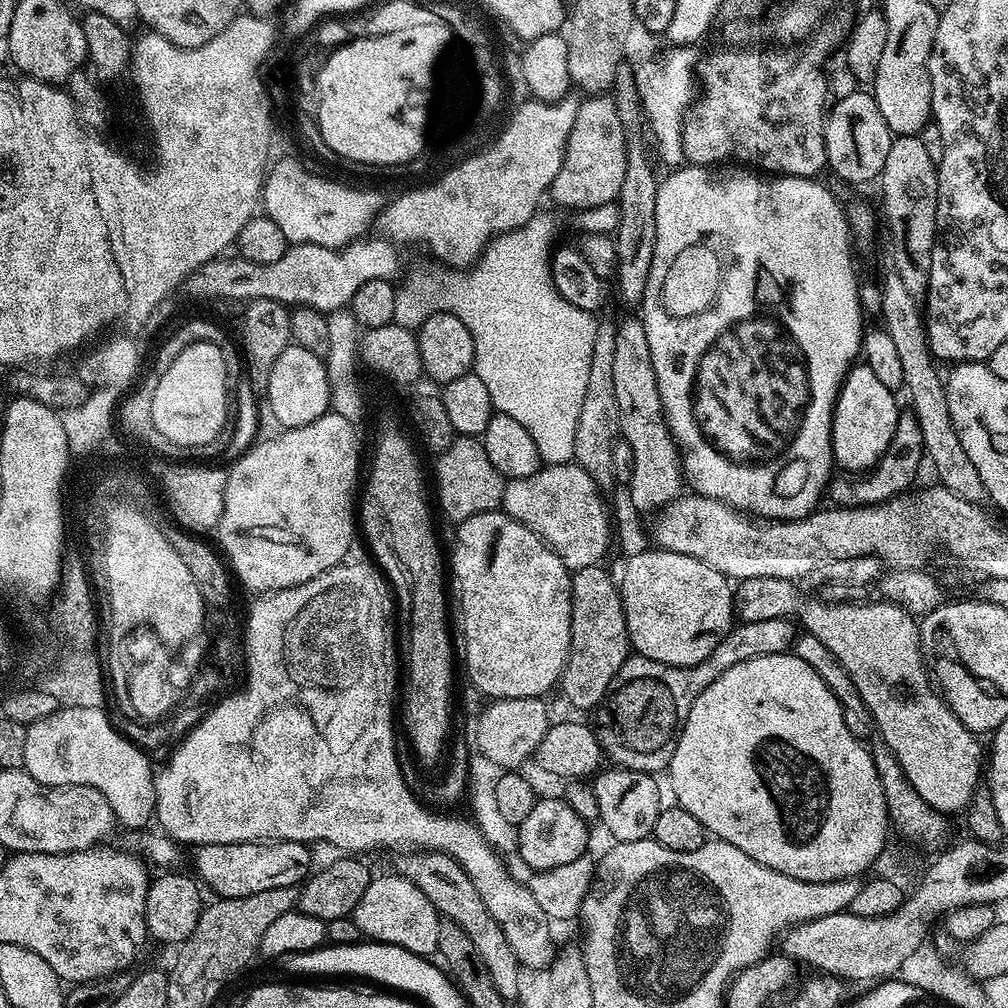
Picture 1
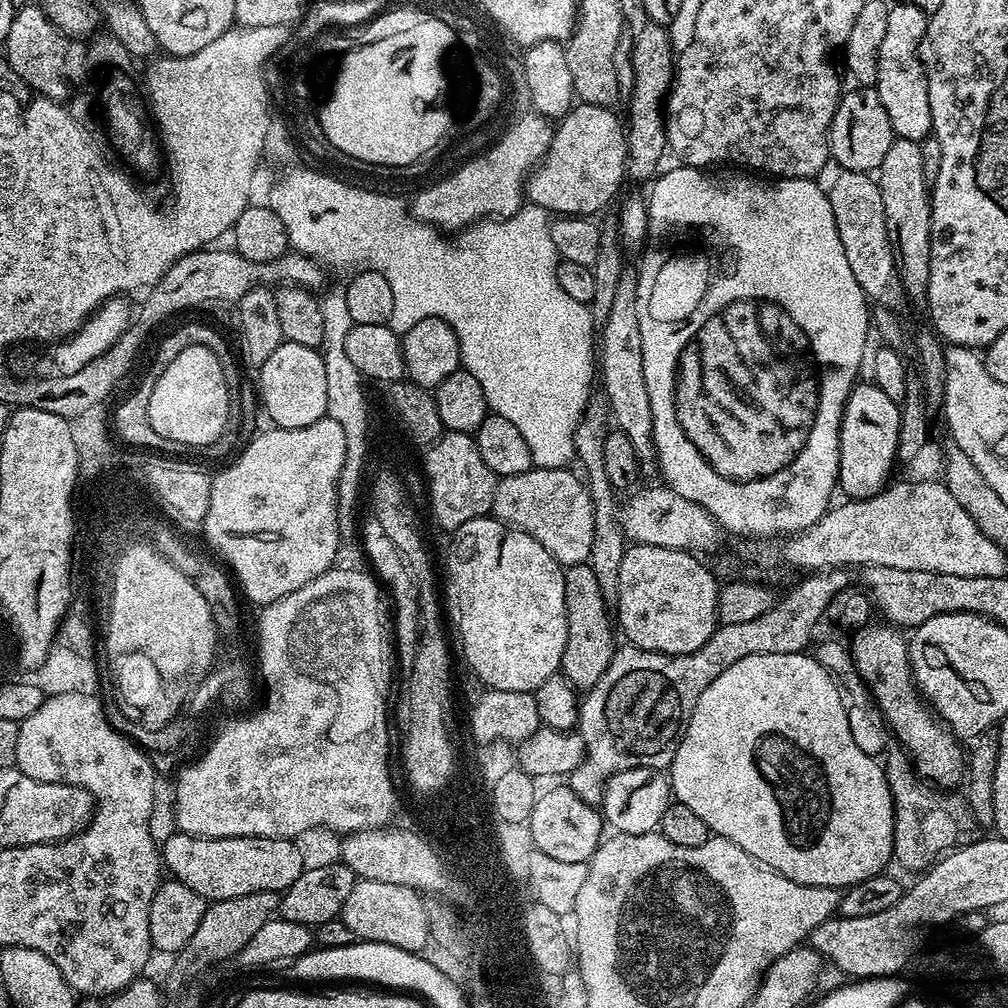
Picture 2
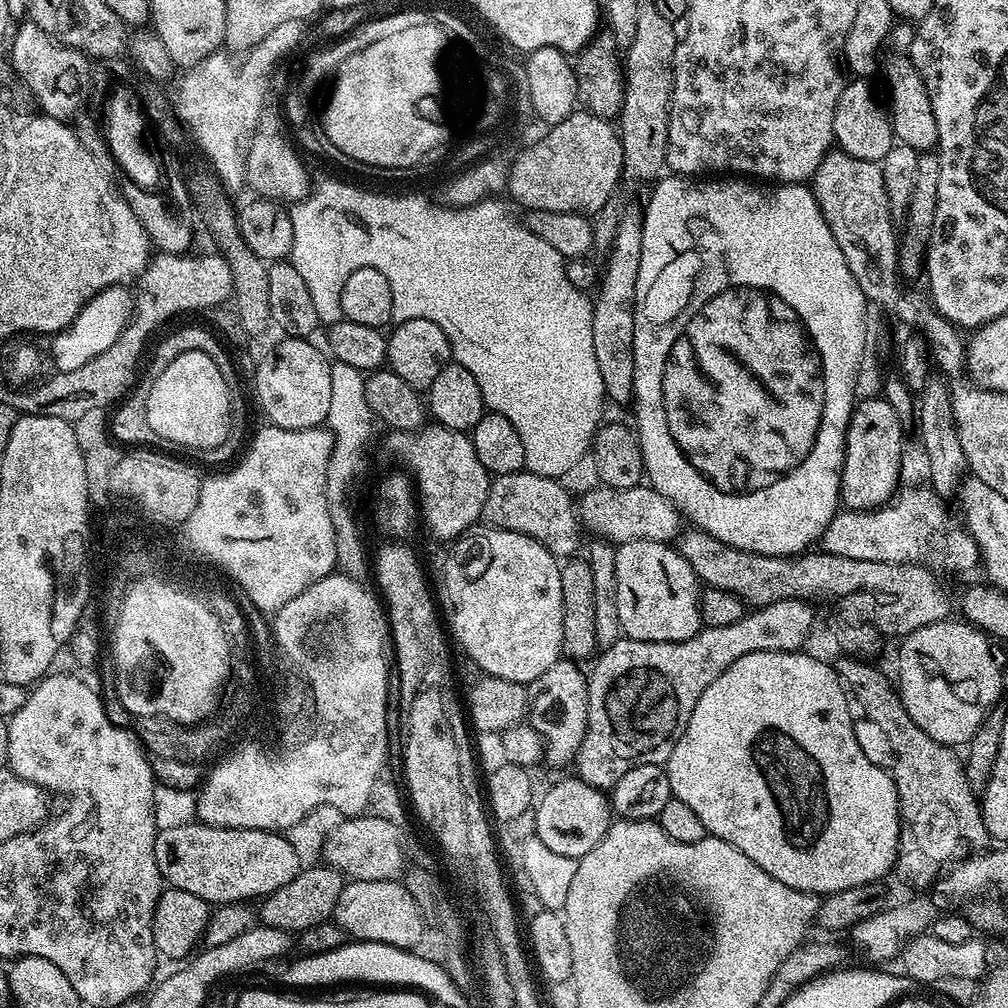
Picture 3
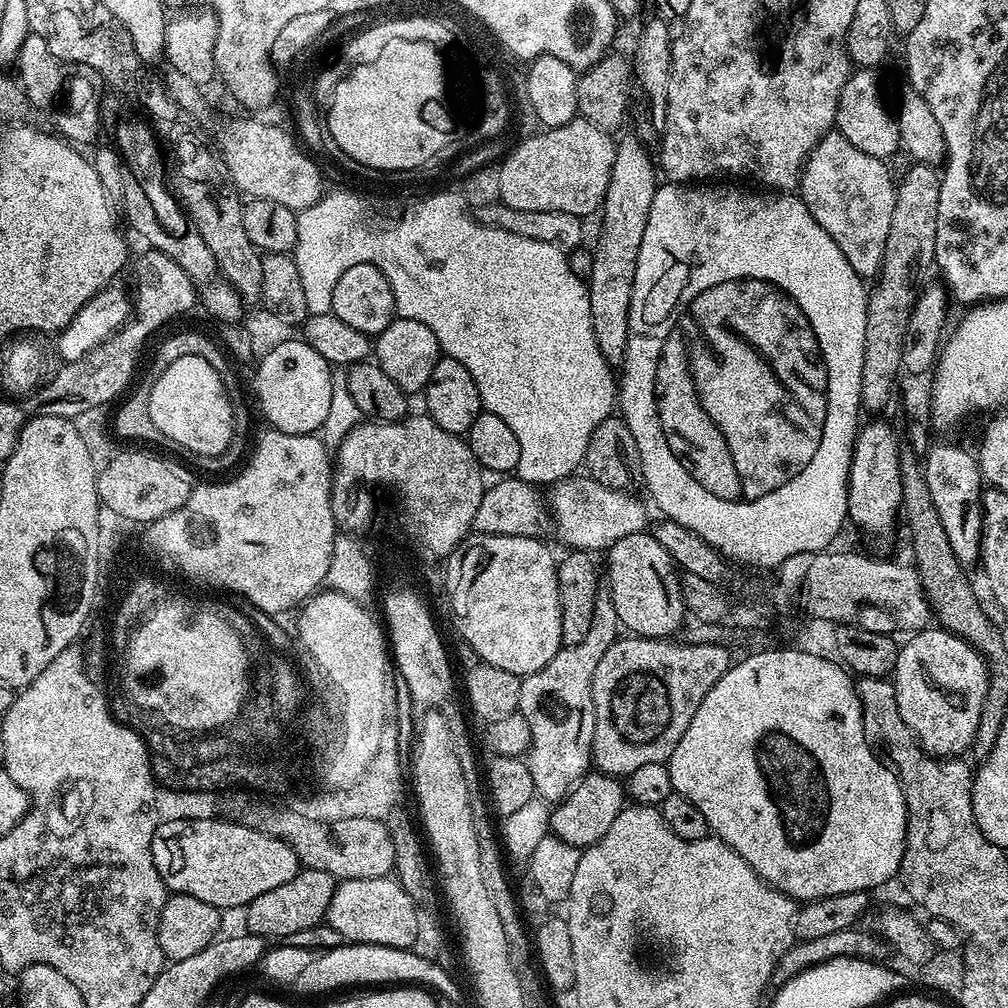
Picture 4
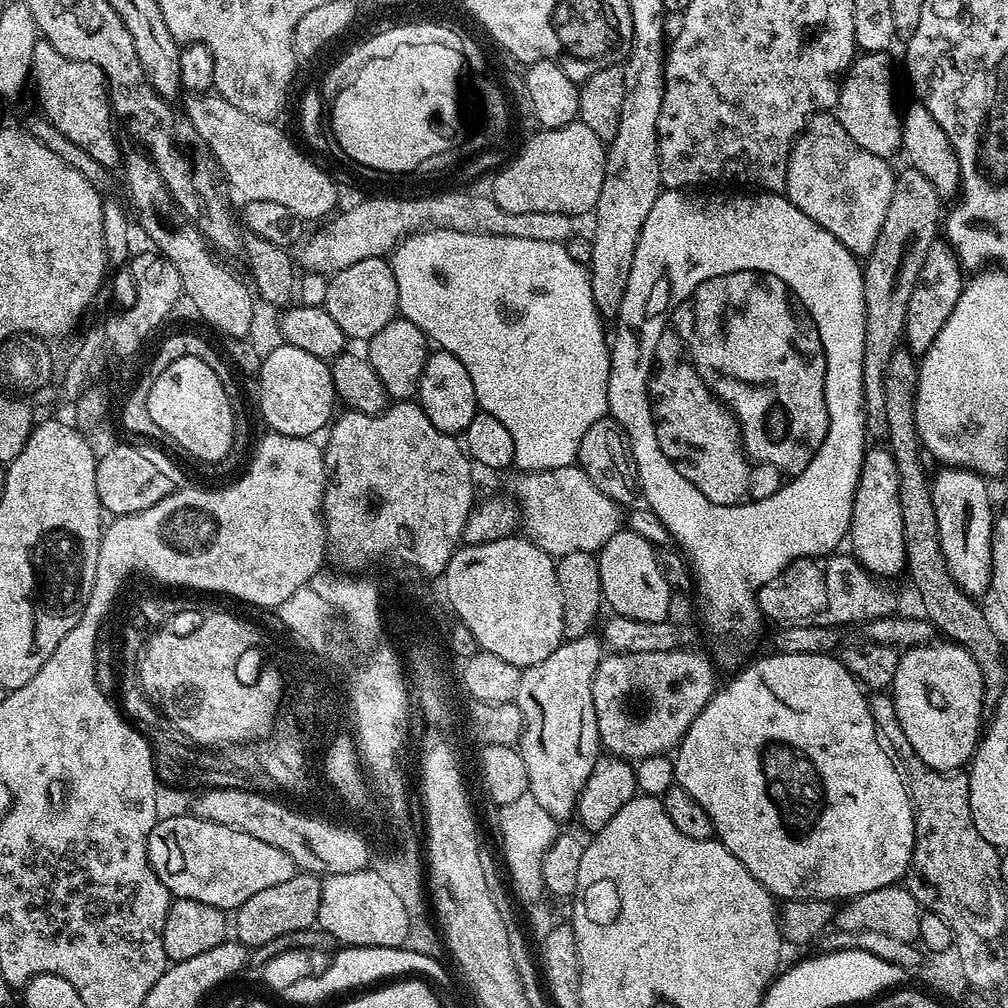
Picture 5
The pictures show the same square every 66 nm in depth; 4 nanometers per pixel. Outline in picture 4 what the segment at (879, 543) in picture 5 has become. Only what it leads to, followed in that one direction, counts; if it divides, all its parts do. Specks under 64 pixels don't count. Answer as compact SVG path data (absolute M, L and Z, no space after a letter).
M872 418L868 425L857 431L856 445L852 448L852 461L848 475L848 520L856 523L868 536L884 536L892 528L892 523L897 522L898 513L901 511L902 478L900 477L900 450L901 441L896 441L892 428L884 418Z

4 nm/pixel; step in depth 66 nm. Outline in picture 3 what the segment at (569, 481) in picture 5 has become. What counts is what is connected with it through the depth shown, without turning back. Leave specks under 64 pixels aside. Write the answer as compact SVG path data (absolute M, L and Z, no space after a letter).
M596 486L593 492L588 492L578 500L578 515L581 525L588 528L600 538L607 538L617 545L625 544L631 540L659 540L661 542L672 542L681 535L680 520L682 514L662 494L658 494L651 486L637 486L635 488L610 488L607 486Z

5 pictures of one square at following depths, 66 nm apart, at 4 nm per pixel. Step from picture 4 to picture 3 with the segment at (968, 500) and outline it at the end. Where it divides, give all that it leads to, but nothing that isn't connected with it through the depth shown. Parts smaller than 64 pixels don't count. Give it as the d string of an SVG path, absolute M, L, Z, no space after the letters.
M932 374L928 377L926 386L918 396L918 427L920 436L924 439L924 456L928 459L928 480L933 492L941 498L959 489L966 476L966 461L962 442L958 438L958 430L952 413L952 393L950 384L943 375Z

